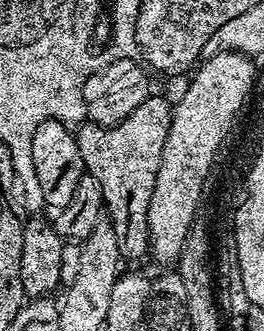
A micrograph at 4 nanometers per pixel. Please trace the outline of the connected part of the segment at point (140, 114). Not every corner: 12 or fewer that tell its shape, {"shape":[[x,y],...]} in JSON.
{"shape":[[152,94],[118,124],[76,132],[126,262],[148,210],[171,119]]}

